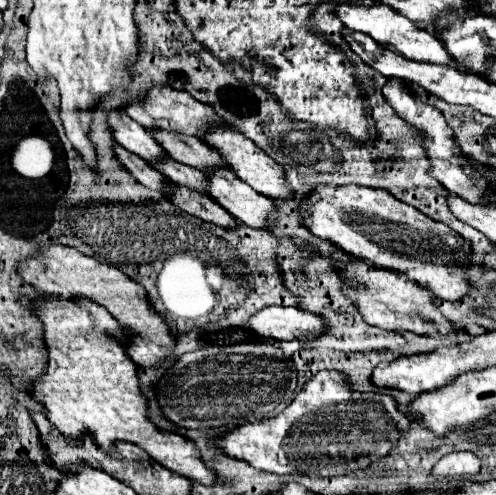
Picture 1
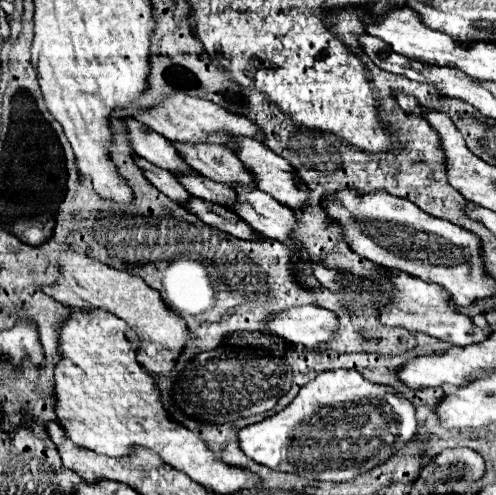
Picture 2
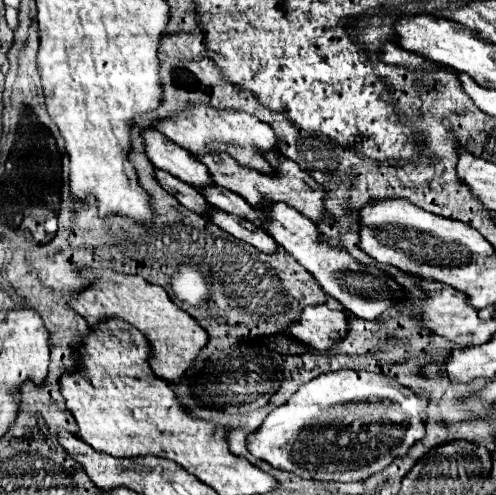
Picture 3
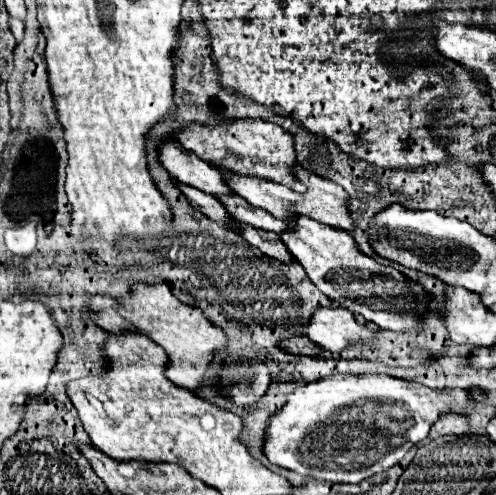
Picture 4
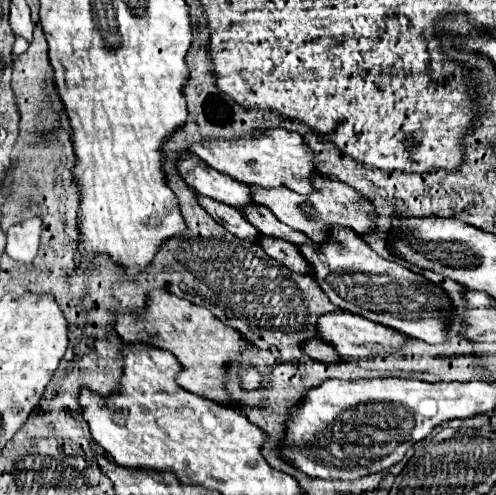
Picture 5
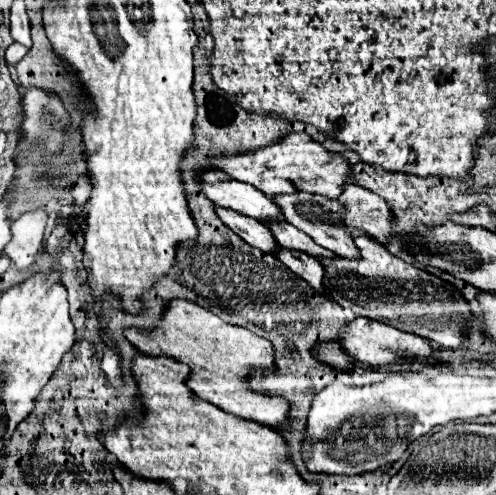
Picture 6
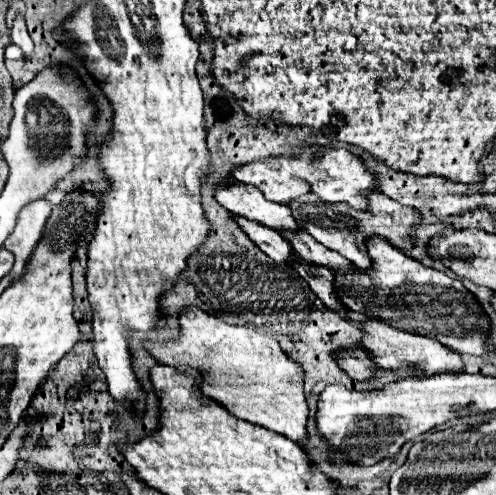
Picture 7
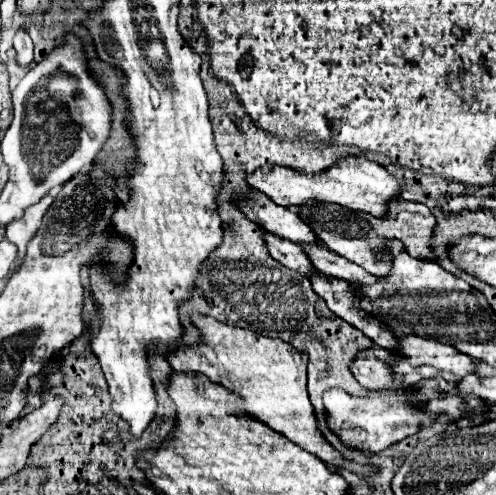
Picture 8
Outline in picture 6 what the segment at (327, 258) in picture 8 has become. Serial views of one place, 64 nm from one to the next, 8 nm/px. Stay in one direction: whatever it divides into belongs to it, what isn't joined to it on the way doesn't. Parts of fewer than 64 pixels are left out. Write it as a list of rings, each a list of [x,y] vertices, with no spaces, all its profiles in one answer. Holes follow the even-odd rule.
[[[272,224],[272,226],[268,226],[268,228],[272,230],[272,234],[276,236],[276,240],[278,240],[284,248],[294,248],[294,250],[304,252],[304,254],[308,254],[308,256],[312,256],[312,258],[318,258],[318,260],[322,260],[322,258],[328,258],[328,260],[338,258],[334,252],[328,252],[326,248],[318,246],[308,234],[304,234],[302,230],[294,228],[292,224]]]

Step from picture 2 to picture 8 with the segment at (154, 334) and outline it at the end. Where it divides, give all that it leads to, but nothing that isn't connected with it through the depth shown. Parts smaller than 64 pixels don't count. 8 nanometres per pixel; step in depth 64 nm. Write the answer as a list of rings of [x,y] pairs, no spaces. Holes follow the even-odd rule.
[[[192,314],[192,320],[202,330],[202,340],[192,348],[180,346],[178,350],[168,354],[168,362],[176,372],[206,374],[214,384],[222,384],[224,388],[240,392],[246,400],[244,408],[248,408],[252,416],[264,420],[264,424],[284,434],[302,450],[320,456],[320,460],[330,462],[334,466],[342,466],[364,478],[372,478],[378,474],[376,466],[346,460],[318,430],[316,412],[306,388],[308,352],[300,352],[280,338],[270,338],[252,330],[228,326],[210,316]]]

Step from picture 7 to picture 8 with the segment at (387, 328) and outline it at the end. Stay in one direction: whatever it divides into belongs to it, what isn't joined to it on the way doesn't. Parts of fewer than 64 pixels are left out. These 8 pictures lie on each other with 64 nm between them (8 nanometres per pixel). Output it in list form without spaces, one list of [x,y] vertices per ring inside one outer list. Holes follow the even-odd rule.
[[[398,334],[398,336],[400,336],[400,354],[404,356],[404,360],[392,362],[392,370],[395,373],[405,375],[411,372],[410,368],[418,370],[423,379],[444,378],[444,380],[450,380],[452,384],[458,384],[460,378],[476,372],[478,362],[470,358],[468,354],[458,352],[452,344],[444,344],[440,340],[428,340],[428,338],[414,336],[414,334],[408,334],[408,336]]]

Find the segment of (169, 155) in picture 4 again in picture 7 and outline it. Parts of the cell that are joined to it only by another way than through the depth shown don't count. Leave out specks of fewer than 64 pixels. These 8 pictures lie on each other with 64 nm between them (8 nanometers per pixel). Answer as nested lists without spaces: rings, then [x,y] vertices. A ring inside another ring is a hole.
[[[232,182],[216,190],[216,200],[224,204],[232,214],[244,216],[252,222],[264,224],[272,230],[286,230],[286,232],[298,232],[302,230],[298,222],[294,220],[288,206],[272,204],[264,198],[262,192],[256,192],[256,188],[248,188],[246,184]]]

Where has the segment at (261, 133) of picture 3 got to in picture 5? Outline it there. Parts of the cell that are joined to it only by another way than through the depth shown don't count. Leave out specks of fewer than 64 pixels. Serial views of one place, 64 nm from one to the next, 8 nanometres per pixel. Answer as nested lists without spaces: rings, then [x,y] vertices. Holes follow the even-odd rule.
[[[284,128],[268,130],[266,134],[256,134],[254,138],[244,136],[240,142],[226,140],[202,140],[192,146],[192,152],[198,154],[208,166],[220,170],[222,174],[232,176],[244,184],[254,184],[266,190],[286,186],[300,194],[314,192],[312,180],[318,176],[314,162],[314,152],[298,132],[288,132]]]

